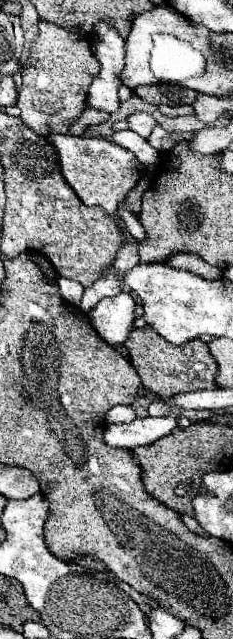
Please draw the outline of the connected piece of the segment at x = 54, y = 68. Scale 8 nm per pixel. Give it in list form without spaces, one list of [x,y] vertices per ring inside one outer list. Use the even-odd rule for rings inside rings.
[[[38,21],[38,29],[28,65],[22,69],[22,87],[16,105],[22,111],[20,119],[36,133],[66,133],[72,119],[84,109],[88,87],[94,75],[100,73],[100,63],[92,53],[88,39],[46,21]]]

